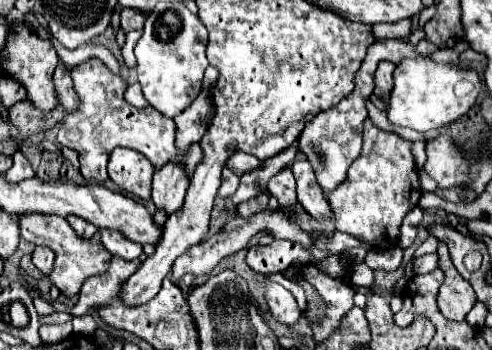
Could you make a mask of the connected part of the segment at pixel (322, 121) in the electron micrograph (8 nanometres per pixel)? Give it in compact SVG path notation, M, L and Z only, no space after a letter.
M378 40L378 42L370 44L366 58L362 60L360 70L354 76L354 92L350 92L350 96L340 100L334 108L328 108L324 112L320 112L318 116L314 116L314 120L306 122L306 128L302 130L296 144L298 144L298 150L304 152L306 160L310 164L316 164L316 178L318 178L318 184L322 186L324 194L332 192L338 184L342 184L342 180L346 178L348 166L360 156L362 126L364 126L364 120L368 116L364 102L374 90L374 78L372 76L374 76L378 62L390 60L394 64L400 64L406 58L418 58L416 48L412 44L408 44L406 40Z

